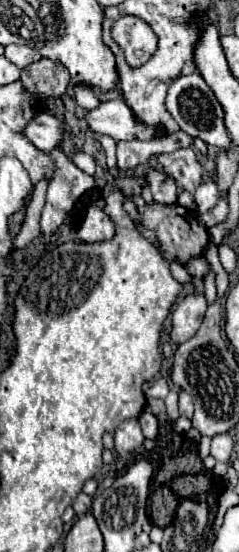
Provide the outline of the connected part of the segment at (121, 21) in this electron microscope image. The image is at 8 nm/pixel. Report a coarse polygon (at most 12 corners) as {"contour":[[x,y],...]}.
{"contour":[[138,16],[112,24],[130,68],[158,50],[158,36]]}

